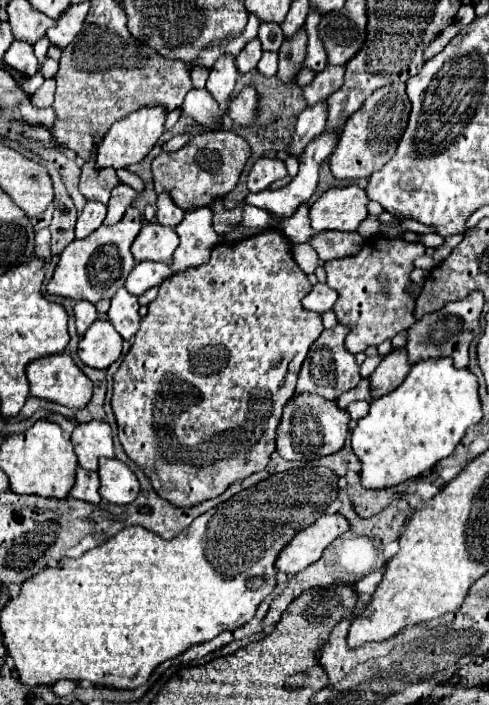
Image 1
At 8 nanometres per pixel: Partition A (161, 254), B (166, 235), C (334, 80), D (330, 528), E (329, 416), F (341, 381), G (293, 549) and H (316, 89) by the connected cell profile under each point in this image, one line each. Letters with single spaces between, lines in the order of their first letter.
A B
C H
D G
E
F

